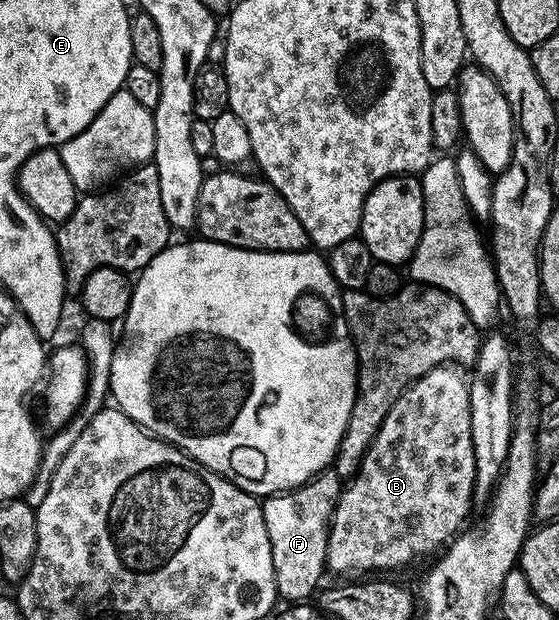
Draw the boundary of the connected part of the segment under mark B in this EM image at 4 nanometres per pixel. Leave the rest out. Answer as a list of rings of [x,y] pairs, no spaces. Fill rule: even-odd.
[[[452,367],[431,369],[400,394],[382,419],[360,470],[341,488],[332,513],[326,562],[331,572],[332,569],[336,573],[350,569],[394,569],[431,549],[439,550],[461,532],[460,524],[467,519],[468,508],[474,505],[475,453],[471,441],[469,382],[455,371]]]

